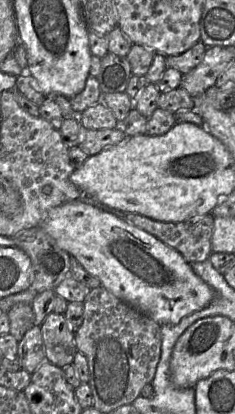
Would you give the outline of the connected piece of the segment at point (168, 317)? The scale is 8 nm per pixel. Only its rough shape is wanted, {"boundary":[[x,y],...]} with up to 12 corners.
{"boundary":[[80,200],[40,225],[161,325],[214,291],[174,248]]}

